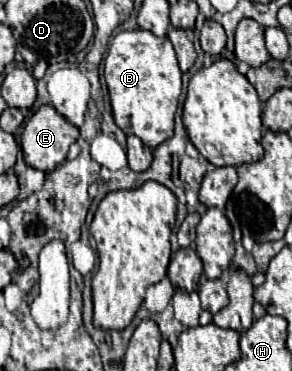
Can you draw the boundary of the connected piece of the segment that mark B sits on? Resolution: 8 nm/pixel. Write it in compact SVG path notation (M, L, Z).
M142 28L118 32L104 60L104 78L110 92L114 122L150 148L162 144L170 138L170 132L174 132L174 114L182 94L180 76L174 48L166 36L158 38Z

